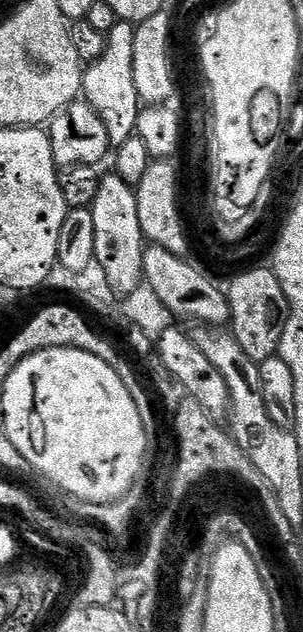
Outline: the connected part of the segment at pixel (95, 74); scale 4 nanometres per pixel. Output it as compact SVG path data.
M116 20L113 28L106 33L105 51L101 51L101 59L90 62L83 71L82 98L101 115L101 123L105 123L105 131L109 135L112 146L125 143L125 139L136 136L135 128L141 102L137 95L137 82L133 79L133 39L135 25L130 21Z

